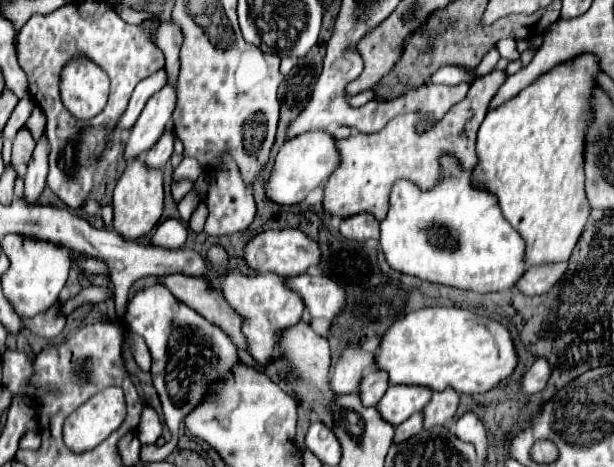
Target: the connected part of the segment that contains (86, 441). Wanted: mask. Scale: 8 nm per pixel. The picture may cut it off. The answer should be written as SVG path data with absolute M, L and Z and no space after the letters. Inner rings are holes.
M111 387L69 415L63 427L65 445L71 451L89 451L105 441L125 419L123 391Z

